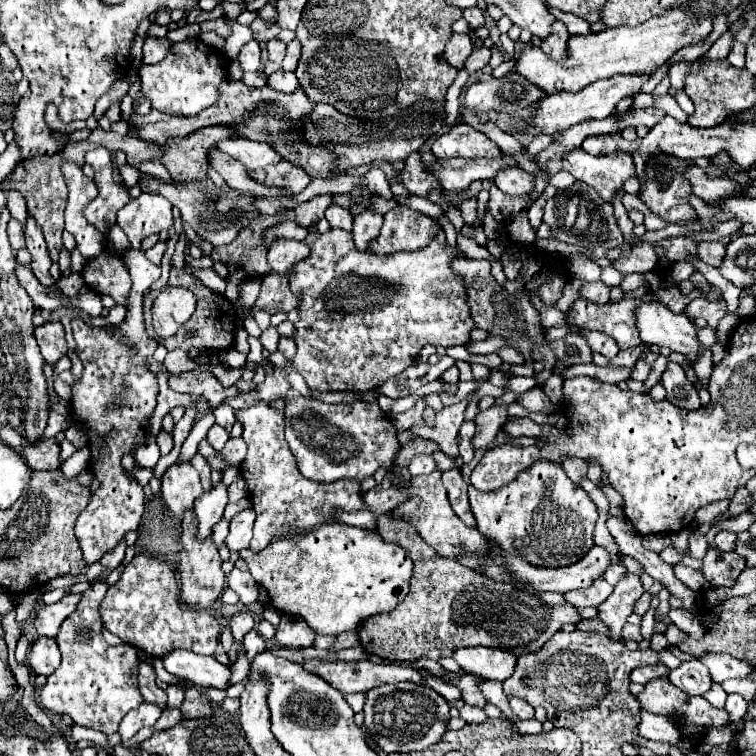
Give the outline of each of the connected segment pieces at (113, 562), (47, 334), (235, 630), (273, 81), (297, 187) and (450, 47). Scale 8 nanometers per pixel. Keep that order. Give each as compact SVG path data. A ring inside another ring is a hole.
M122 539L122 543L118 543L118 547L114 547L114 551L108 551L108 553L100 559L100 563L102 563L108 571L116 569L116 567L122 563L122 559L124 559L124 549L126 549L126 543L124 543L124 539Z
M60 321L54 323L44 323L42 327L38 327L34 331L34 337L38 341L38 347L42 351L42 357L48 363L56 363L62 355L66 355L68 345L66 345L66 337L64 337L64 327Z
M236 613L228 619L228 627L234 635L234 645L232 649L228 651L228 665L226 667L232 667L236 663L236 657L238 657L238 649L240 649L240 641L242 637L254 629L254 619L250 613Z
M280 70L270 75L268 86L283 93L291 93L298 86L298 80L294 72Z
M280 161L276 165L264 167L264 171L248 171L248 177L270 189L284 187L294 195L302 193L304 187L310 183L310 175L302 171L302 167L294 167L288 161Z
M452 33L452 39L446 43L446 61L460 69L464 65L464 59L468 57L468 53L472 51L472 41L466 33Z

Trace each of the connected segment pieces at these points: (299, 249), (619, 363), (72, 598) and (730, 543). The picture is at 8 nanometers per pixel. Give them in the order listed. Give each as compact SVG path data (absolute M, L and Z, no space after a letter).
M274 239L268 251L268 263L272 271L286 273L298 259L308 255L308 247L304 241L290 241L290 239Z
M642 345L634 347L634 349L620 351L614 359L610 359L610 365L614 365L614 367L626 367L626 369L632 369L632 367L634 367L634 363L640 359L640 353L642 353Z
M68 593L62 601L54 603L54 605L42 605L40 611L36 613L36 621L34 627L38 631L38 635L42 637L56 637L58 629L62 625L62 621L76 611L76 605L80 601L80 595L72 595Z
M718 531L716 533L714 545L720 551L732 551L734 549L734 543L736 543L736 533L732 533L732 531Z

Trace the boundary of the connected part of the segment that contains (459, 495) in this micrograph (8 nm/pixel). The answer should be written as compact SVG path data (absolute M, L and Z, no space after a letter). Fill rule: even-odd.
M448 469L442 473L442 483L448 491L448 501L454 509L454 513L464 521L464 525L468 527L474 527L476 525L476 519L470 511L470 503L468 503L468 491L466 491L466 483L460 475L460 469Z

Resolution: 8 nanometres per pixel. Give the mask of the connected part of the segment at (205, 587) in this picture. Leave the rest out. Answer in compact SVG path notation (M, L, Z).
M186 511L182 519L182 553L180 553L180 583L182 583L182 601L194 609L210 609L222 595L226 587L226 575L222 571L222 559L218 555L216 543L210 539L198 539L194 535L198 527L194 527L194 511Z

